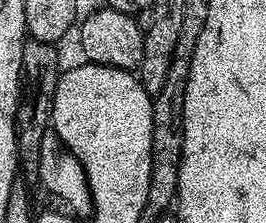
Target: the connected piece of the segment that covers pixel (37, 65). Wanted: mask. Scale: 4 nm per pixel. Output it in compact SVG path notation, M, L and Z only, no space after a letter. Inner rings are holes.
M25 38L22 49L22 94L16 106L16 154L19 163L16 169L16 181L29 187L40 182L39 157L42 153L42 141L50 132L54 89L60 80L62 64L57 48L46 41Z

